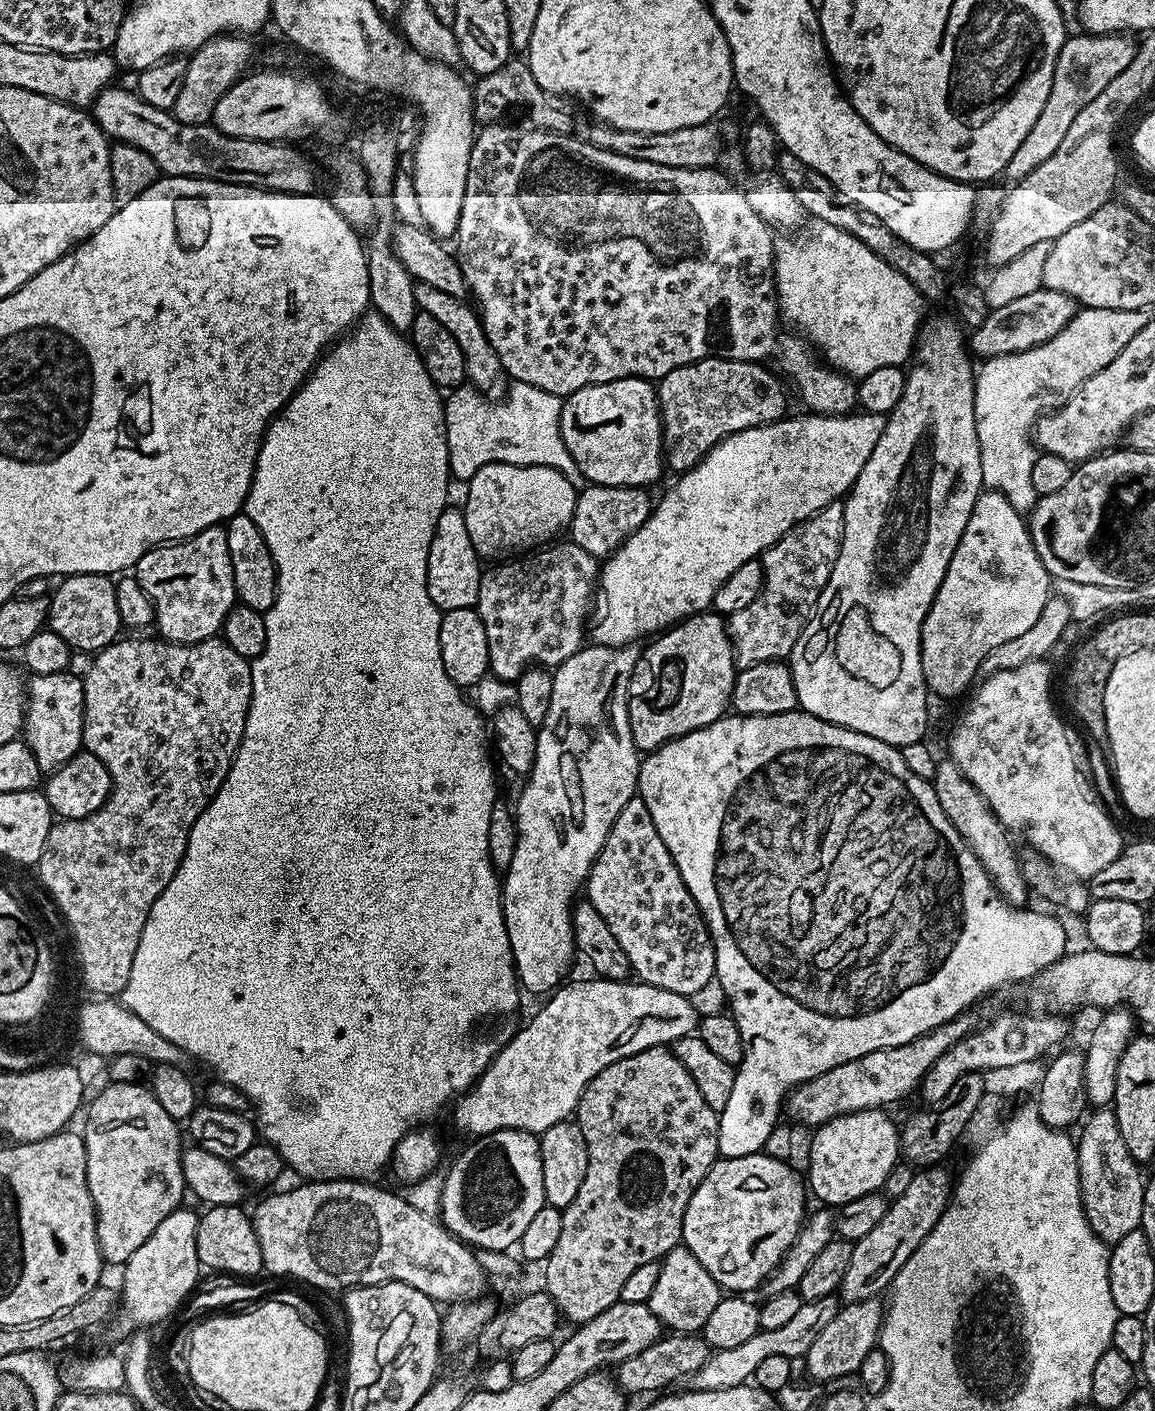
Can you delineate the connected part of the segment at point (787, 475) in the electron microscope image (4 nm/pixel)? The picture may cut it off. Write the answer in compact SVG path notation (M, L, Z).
M861 411L860 416L856 416L857 414L847 416L803 415L789 415L783 420L775 420L773 424L754 426L742 430L738 434L730 434L722 442L714 445L692 469L683 473L677 479L680 481L661 500L655 501L646 522L642 522L642 526L638 526L638 530L634 530L634 534L627 536L623 544L603 561L602 567L599 569L598 587L595 589L594 603L590 608L590 623L586 628L591 643L605 644L611 648L621 648L624 644L636 644L639 641L639 636L649 635L648 637L651 637L653 634L659 634L671 628L674 624L679 624L687 616L694 616L698 612L711 609L714 594L718 594L718 586L722 586L722 582L726 582L726 578L730 578L730 574L734 574L734 570L738 570L738 566L763 557L764 551L770 546L774 546L774 542L778 542L778 538L785 536L794 526L798 526L804 520L809 520L818 510L847 497L858 478L858 474L862 474L862 466L866 466L870 454L874 454L874 446L878 446L878 438L882 438L885 417L866 411Z

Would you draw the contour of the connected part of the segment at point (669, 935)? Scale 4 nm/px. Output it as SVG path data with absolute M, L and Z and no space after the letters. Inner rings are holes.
M639 794L622 806L618 818L614 818L614 826L610 826L610 834L586 881L586 900L594 906L594 910L598 910L598 914L602 914L602 918L606 918L610 934L618 938L618 946L626 950L633 973L643 983L691 998L715 977L716 951L708 924L686 882L682 882L682 874L670 850L666 850L666 842L662 842L662 834L654 830L654 818L650 818L650 810L646 810L646 802L642 802Z

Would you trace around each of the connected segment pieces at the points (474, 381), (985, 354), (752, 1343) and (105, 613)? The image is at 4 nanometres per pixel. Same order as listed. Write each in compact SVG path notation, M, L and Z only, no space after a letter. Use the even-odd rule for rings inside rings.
M416 284L415 287L417 309L430 314L442 327L450 330L454 342L458 342L458 346L464 355L464 375L467 383L489 397L499 397L505 391L506 380L502 375L498 354L494 354L494 350L484 333L484 328L480 325L477 309L471 303L465 302L461 297L445 294L443 290L438 290L435 286Z
M1041 288L1033 294L991 309L984 321L973 329L974 334L969 337L968 344L971 351L975 355L980 354L983 359L1032 349L1058 334L1077 312L1076 301L1068 295Z
M835 1295L801 1303L797 1313L785 1325L773 1330L761 1329L749 1341L742 1342L733 1349L711 1353L707 1362L688 1378L689 1387L693 1391L729 1389L730 1386L747 1383L759 1363L765 1358L770 1358L771 1355L790 1357L793 1360L801 1359L814 1344L814 1340L818 1338L823 1327L834 1318L839 1309L840 1302Z
M91 572L63 577L57 584L60 585L57 588L55 585L48 602L47 631L58 634L69 648L78 652L95 654L107 644L113 644L122 632L116 580L103 572Z

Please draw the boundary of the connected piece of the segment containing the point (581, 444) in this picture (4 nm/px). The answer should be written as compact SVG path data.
M631 376L586 386L563 397L561 436L589 485L644 488L654 483L666 468L660 402L651 380Z

